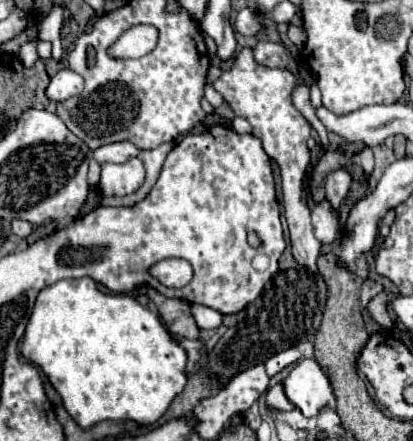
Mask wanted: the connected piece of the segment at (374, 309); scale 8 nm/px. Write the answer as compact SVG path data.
M385 292L378 293L374 299L370 299L368 303L368 313L372 315L372 319L382 325L384 329L390 329L392 327L392 319L388 315L388 295Z

